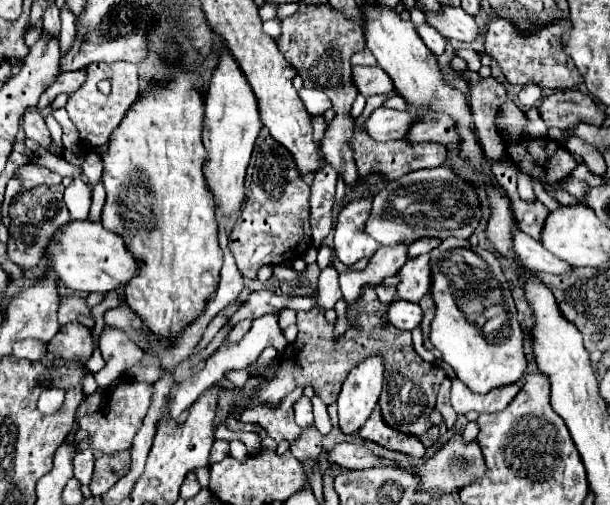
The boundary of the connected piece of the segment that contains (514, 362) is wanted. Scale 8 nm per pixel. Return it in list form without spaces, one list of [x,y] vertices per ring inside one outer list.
[[[435,248],[431,252],[431,296],[435,298],[435,320],[431,324],[431,342],[433,346],[443,354],[443,360],[455,370],[457,378],[471,388],[475,394],[487,394],[493,388],[509,386],[521,380],[527,368],[527,358],[525,358],[525,348],[523,348],[523,332],[515,324],[513,326],[513,336],[511,340],[503,340],[503,344],[487,344],[481,332],[473,328],[465,320],[465,314],[461,308],[457,308],[455,296],[451,282],[443,276],[441,270],[441,248]]]

